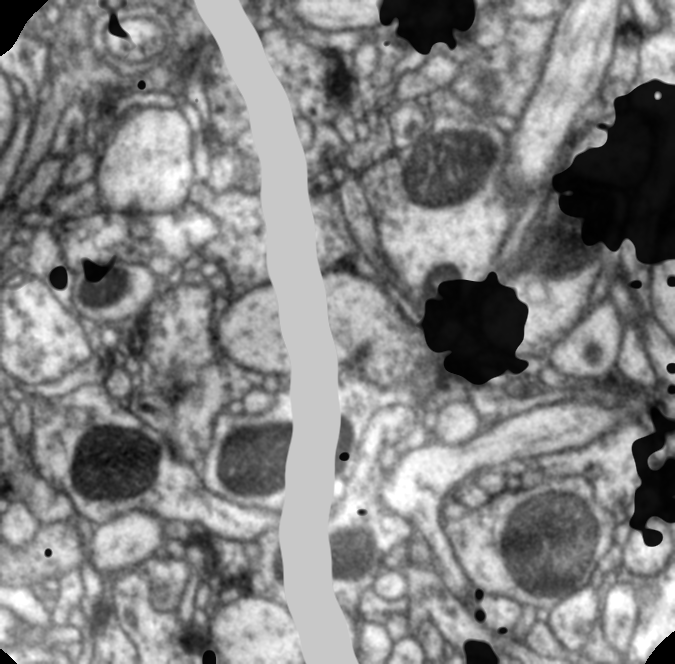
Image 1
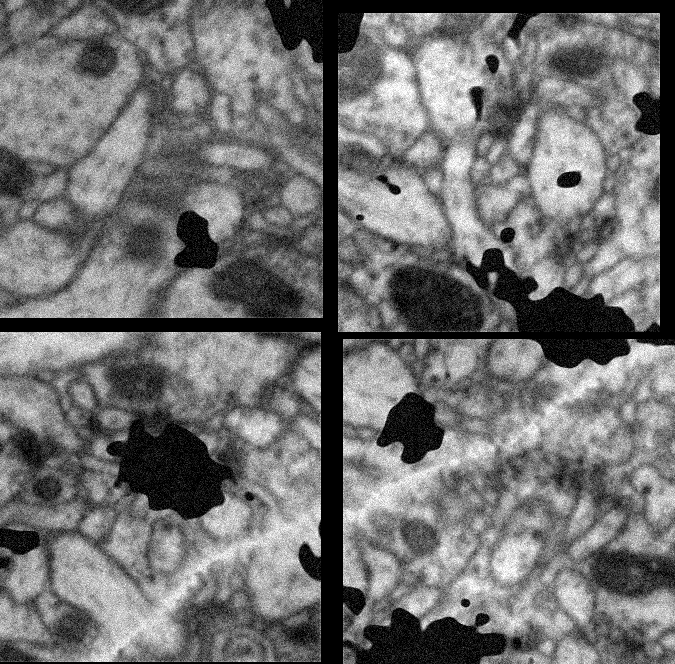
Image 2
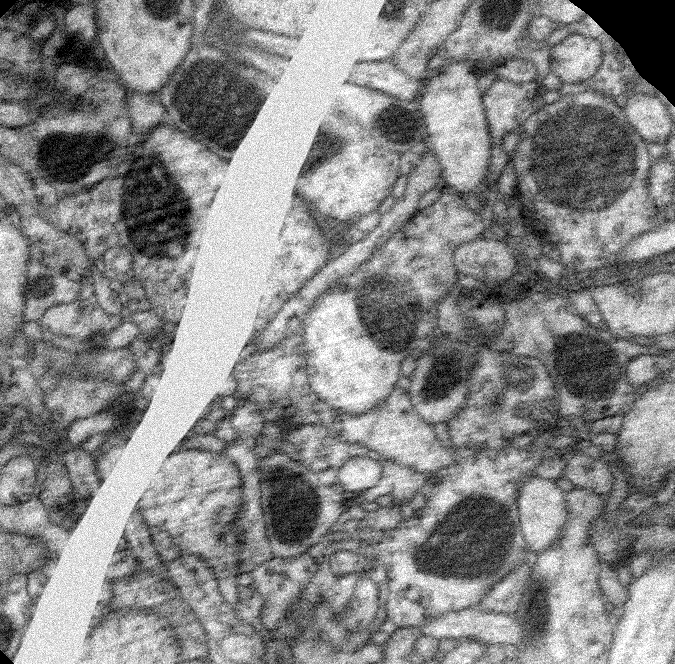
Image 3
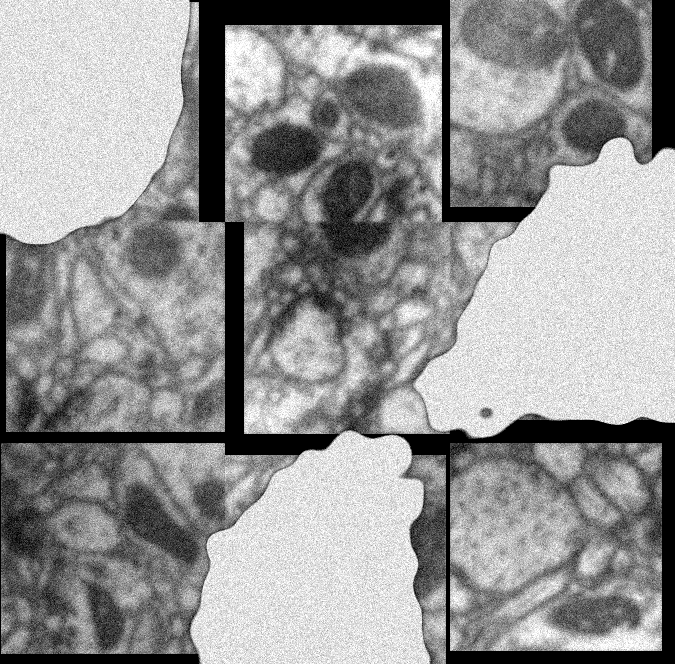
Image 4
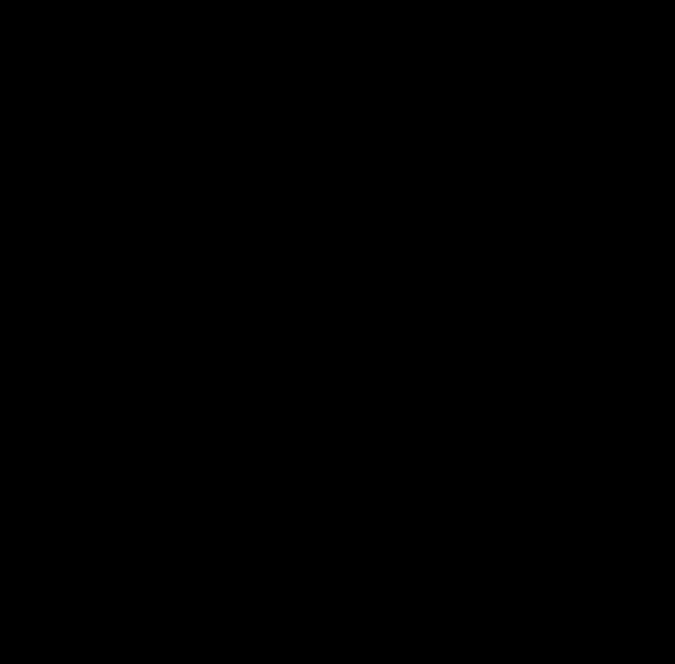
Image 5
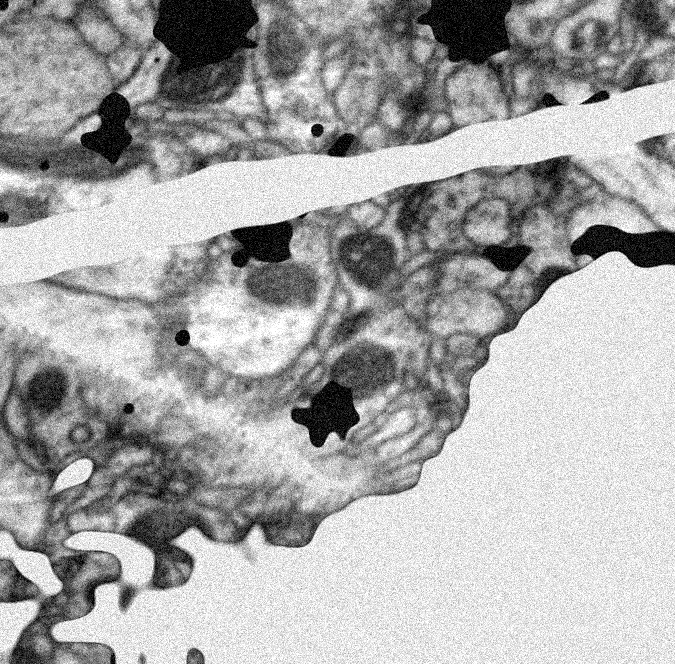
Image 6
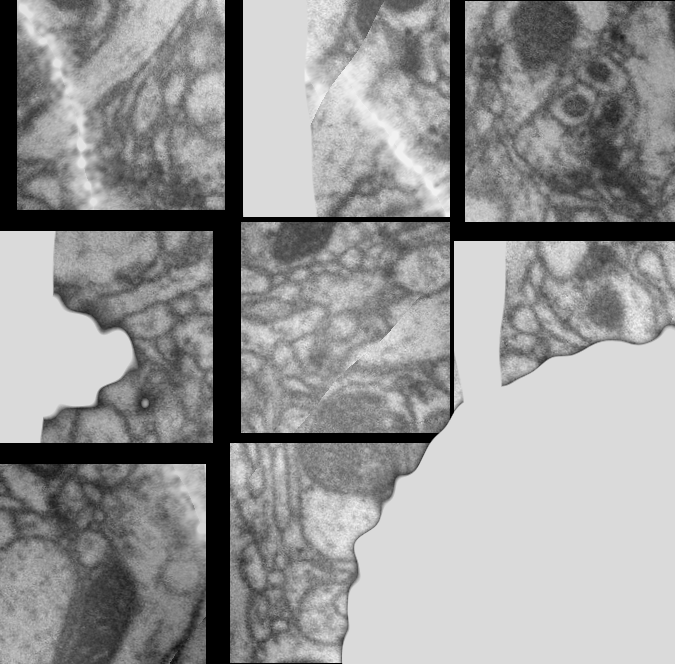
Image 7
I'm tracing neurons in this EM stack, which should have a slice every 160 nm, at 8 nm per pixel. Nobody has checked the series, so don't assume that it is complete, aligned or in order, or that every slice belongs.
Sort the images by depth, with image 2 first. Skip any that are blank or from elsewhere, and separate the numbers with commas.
2, 1, 3, 4, 6, 7

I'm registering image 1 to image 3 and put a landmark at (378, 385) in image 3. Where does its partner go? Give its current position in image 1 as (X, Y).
(270, 349)

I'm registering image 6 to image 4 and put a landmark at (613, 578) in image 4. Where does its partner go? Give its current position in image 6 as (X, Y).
(139, 125)

